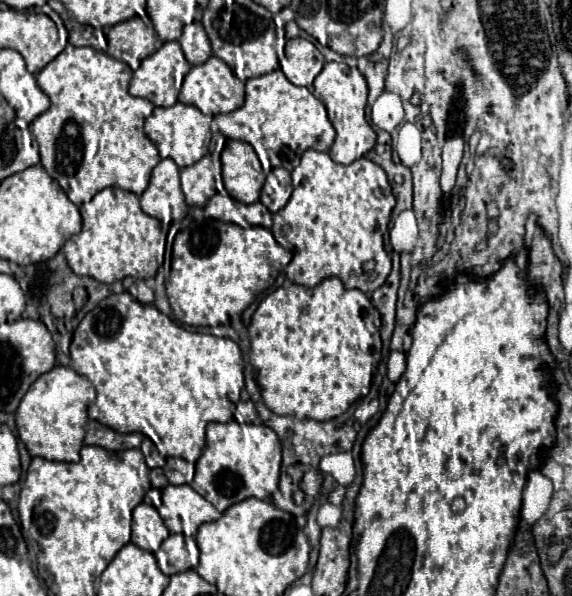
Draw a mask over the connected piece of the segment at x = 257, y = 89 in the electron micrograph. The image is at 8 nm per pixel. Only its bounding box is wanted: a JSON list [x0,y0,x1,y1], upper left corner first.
[216,70,336,172]

